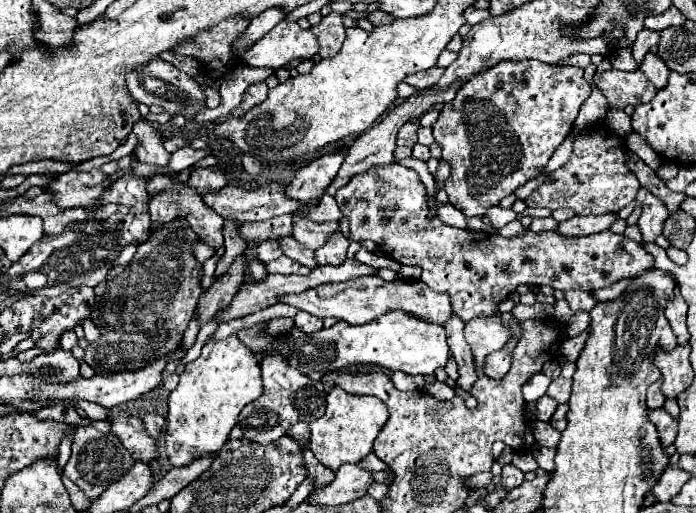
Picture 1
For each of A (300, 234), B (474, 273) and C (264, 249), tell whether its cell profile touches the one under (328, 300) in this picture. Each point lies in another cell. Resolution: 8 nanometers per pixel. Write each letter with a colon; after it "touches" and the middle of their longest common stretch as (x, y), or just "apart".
A: apart
B: touches (439, 292)
C: apart

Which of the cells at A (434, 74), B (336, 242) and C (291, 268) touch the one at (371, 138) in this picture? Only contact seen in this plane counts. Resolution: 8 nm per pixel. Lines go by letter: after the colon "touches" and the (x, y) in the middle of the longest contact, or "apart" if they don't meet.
A: touches (426, 89)
B: apart
C: apart

